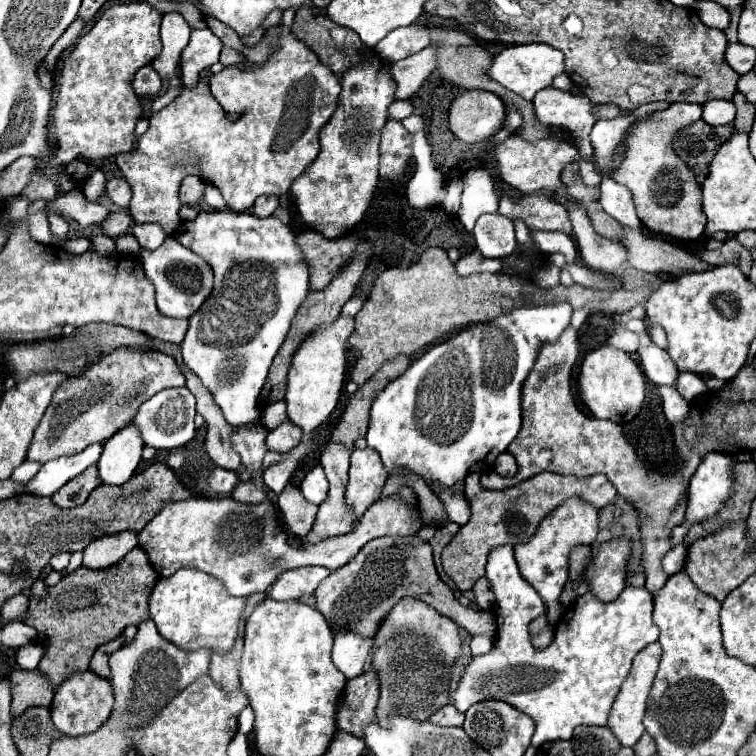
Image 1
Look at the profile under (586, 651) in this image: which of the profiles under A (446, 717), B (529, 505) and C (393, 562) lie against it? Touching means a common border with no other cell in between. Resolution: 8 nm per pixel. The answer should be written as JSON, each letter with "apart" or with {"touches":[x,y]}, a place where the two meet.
{"A":{"touches":[456,707]},"B":{"touches":[491,551]},"C":{"touches":[493,605]}}

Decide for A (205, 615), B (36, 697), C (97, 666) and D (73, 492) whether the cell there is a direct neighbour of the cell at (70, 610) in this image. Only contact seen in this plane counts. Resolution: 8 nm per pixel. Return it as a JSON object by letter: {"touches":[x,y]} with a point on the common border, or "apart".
{"A":{"touches":[150,598]},"B":{"touches":[47,678]},"C":{"touches":[101,645]},"D":"apart"}

